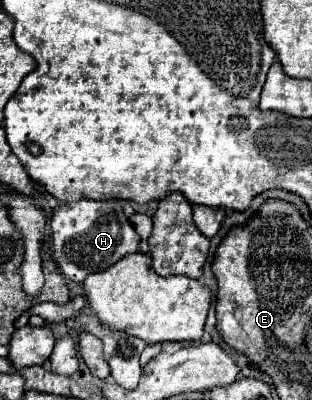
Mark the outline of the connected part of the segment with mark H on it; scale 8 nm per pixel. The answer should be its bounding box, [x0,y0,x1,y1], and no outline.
[52,199,140,283]

